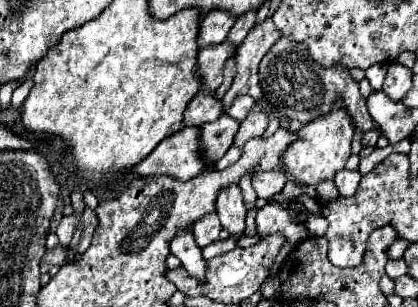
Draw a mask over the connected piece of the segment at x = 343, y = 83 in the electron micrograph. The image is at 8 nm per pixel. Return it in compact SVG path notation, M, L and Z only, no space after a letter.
M279 38L279 42L263 56L259 64L259 84L269 106L291 122L297 120L301 124L307 124L323 114L329 114L333 106L341 102L351 116L355 130L369 132L377 128L375 120L371 120L367 112L365 98L359 94L357 82L349 76L349 70L345 66L319 66L315 60L309 58L309 52L307 48L303 48L303 44L289 38Z

